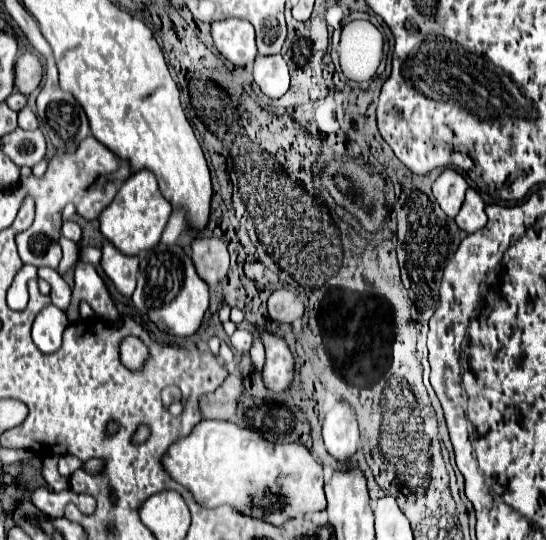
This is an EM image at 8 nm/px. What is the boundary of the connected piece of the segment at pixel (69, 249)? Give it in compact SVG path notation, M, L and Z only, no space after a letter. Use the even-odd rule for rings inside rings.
M61 236L61 240L59 240L59 244L63 246L63 260L61 260L61 264L59 264L59 272L63 274L63 272L67 272L75 262L77 262L77 244L75 242L69 242L67 238L63 238Z

